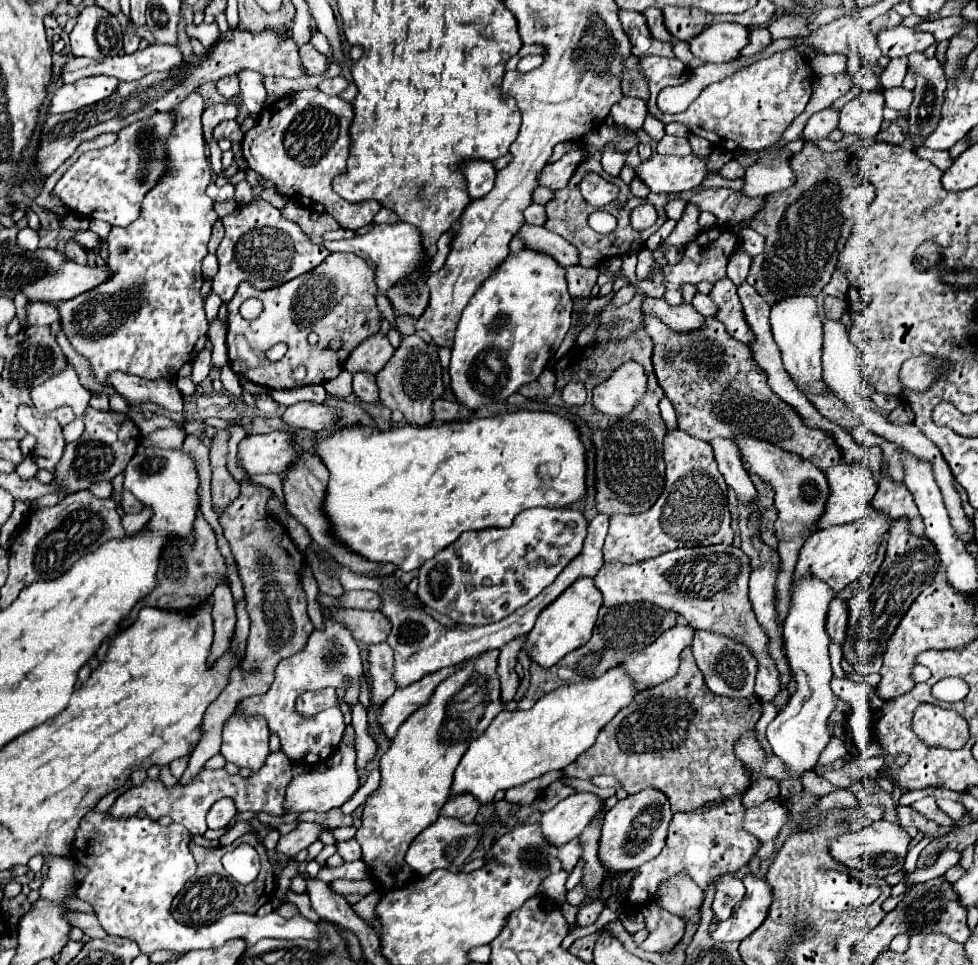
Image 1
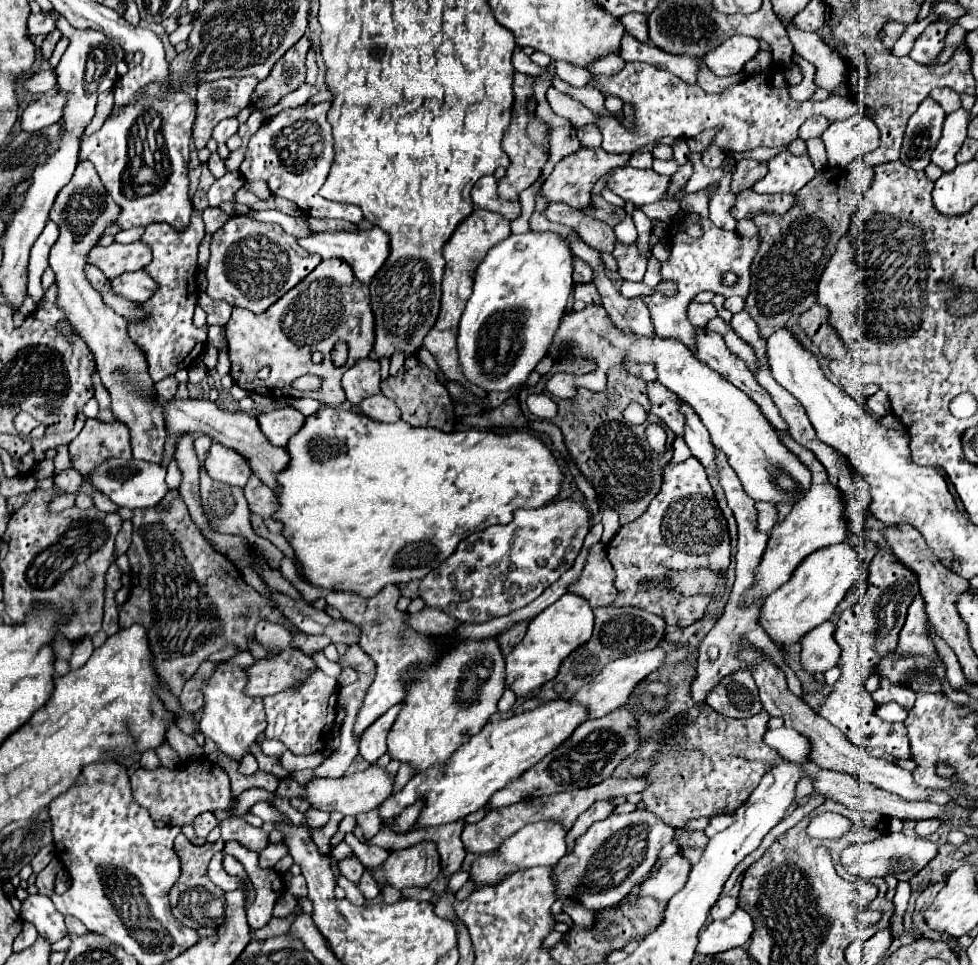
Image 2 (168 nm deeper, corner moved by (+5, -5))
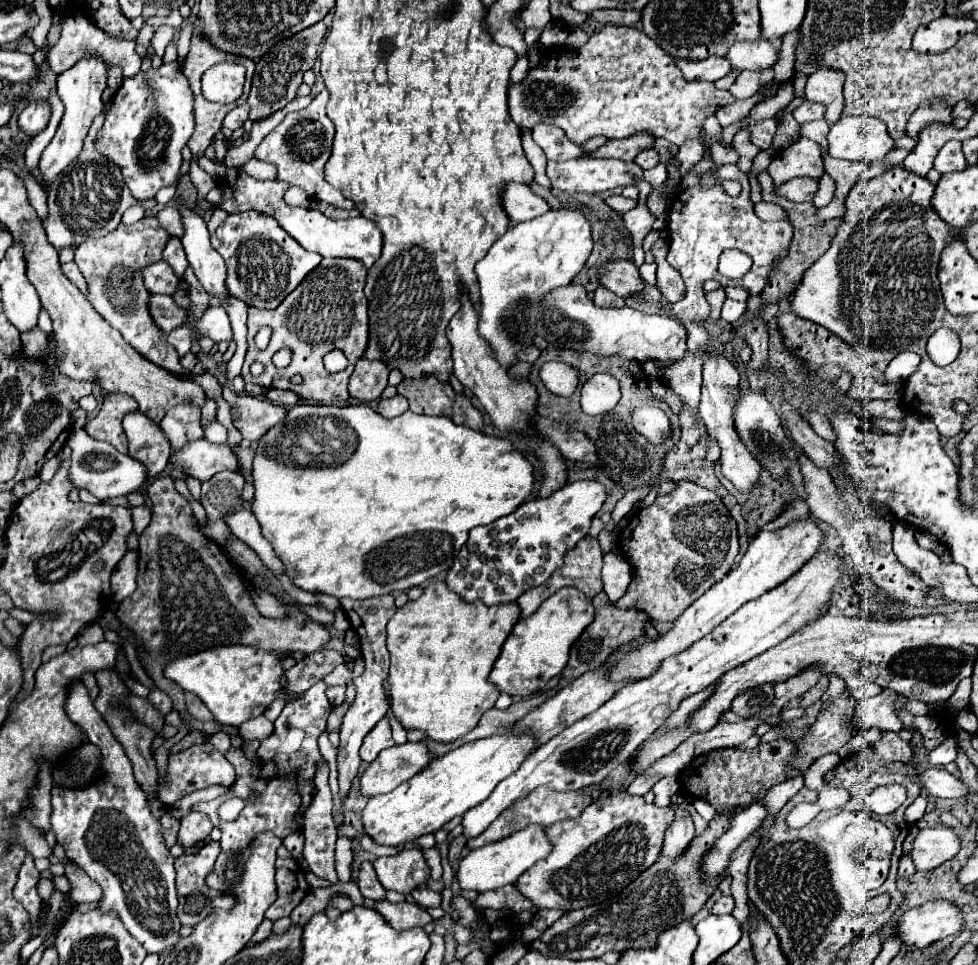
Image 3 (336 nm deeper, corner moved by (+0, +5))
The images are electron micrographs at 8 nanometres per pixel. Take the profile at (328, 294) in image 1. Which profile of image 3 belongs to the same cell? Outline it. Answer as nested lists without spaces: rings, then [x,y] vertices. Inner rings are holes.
[[[323,258],[319,268],[315,268],[315,272],[311,272],[311,276],[307,276],[307,280],[303,280],[303,284],[299,284],[299,288],[295,288],[295,292],[291,292],[283,300],[283,304],[279,304],[279,308],[275,310],[249,308],[249,320],[247,320],[249,350],[241,372],[243,380],[265,388],[293,390],[297,394],[303,394],[303,398],[321,404],[337,404],[337,406],[341,406],[341,402],[345,404],[349,398],[347,392],[349,376],[355,368],[355,362],[363,356],[367,348],[369,316],[367,316],[367,298],[363,294],[365,278],[367,278],[367,270],[363,268],[363,264],[359,264],[359,260]],[[261,326],[273,328],[271,344],[265,350],[257,350],[253,342],[253,336]],[[281,348],[289,348],[293,352],[291,364],[287,368],[277,368],[271,360],[273,354]],[[333,348],[339,348],[349,360],[349,366],[343,372],[335,372],[335,374],[327,372],[323,366],[323,356]],[[255,360],[267,368],[267,376],[251,376],[249,366]],[[293,374],[301,374],[303,382],[293,384],[291,382]],[[265,380],[273,380],[273,382],[265,382]]]

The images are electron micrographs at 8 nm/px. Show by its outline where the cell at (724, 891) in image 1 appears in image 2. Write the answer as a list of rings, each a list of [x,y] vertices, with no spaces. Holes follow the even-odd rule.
[[[722,896],[710,910],[712,920],[726,920],[738,908],[738,900],[732,896]]]

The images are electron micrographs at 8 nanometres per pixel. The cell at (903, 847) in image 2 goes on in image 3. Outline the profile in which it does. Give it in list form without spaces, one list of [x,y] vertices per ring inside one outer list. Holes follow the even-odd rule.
[[[925,828],[917,832],[911,860],[917,870],[931,870],[959,852],[959,836],[951,828]]]

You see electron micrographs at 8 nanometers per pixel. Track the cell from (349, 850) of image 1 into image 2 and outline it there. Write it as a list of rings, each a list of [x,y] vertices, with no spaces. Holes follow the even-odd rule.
[[[344,858],[342,862],[340,862],[340,872],[342,872],[342,876],[344,878],[348,878],[350,882],[354,882],[354,884],[358,884],[360,882],[360,878],[362,878],[362,872],[364,872],[364,866],[358,862],[358,858]]]

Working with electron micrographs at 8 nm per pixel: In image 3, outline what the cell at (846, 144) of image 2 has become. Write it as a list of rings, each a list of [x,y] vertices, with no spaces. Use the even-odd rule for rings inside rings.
[[[841,116],[829,128],[829,156],[877,162],[893,148],[883,122],[873,116]]]

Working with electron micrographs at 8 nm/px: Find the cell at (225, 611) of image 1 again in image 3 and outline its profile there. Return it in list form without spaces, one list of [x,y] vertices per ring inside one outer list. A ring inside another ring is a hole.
[[[191,692],[191,694],[185,694],[185,700],[187,700],[187,712],[197,718],[197,720],[213,720],[211,712],[207,712],[207,706]]]

